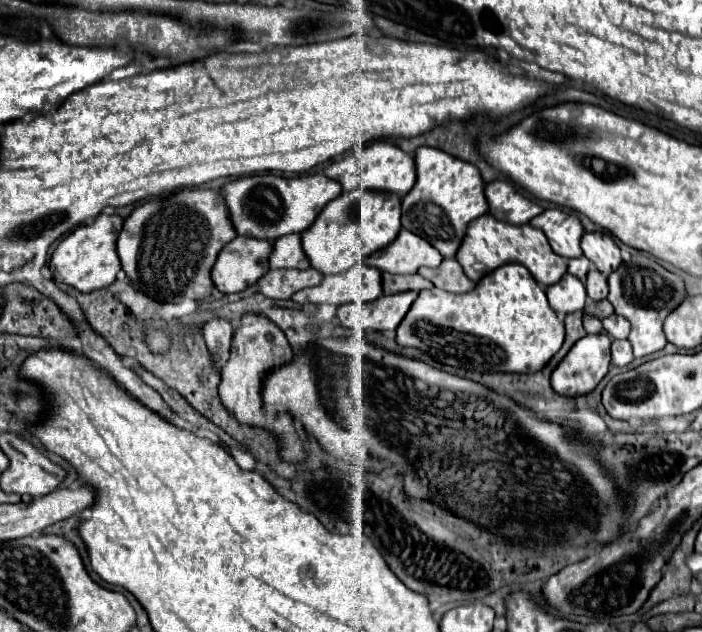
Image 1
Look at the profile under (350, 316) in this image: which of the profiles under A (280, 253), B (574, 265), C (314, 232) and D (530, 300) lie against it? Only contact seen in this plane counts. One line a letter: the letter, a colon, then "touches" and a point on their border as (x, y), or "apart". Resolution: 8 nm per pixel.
A: apart
B: apart
C: apart
D: touches (408, 311)

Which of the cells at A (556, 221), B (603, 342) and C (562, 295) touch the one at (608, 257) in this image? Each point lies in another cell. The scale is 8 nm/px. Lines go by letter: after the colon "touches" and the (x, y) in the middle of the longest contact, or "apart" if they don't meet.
A: touches (580, 244)
B: apart
C: apart

